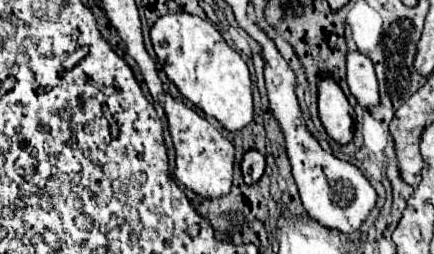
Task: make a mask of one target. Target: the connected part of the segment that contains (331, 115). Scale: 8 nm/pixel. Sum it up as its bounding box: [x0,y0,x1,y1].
[319,77,353,145]

